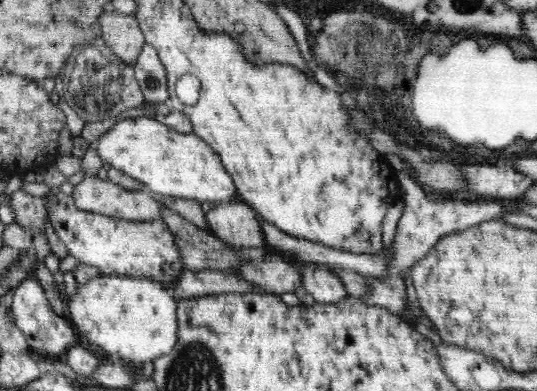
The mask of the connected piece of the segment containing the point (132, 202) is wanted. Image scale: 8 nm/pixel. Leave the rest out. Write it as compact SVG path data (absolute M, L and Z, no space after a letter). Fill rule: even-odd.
M91 144L82 160L81 169L84 172L83 180L77 183L72 193L75 206L85 212L98 213L111 218L127 219L129 221L151 221L162 219L161 203L147 190L126 191L111 180L100 179L98 171L104 167L105 163L95 151L95 145Z

